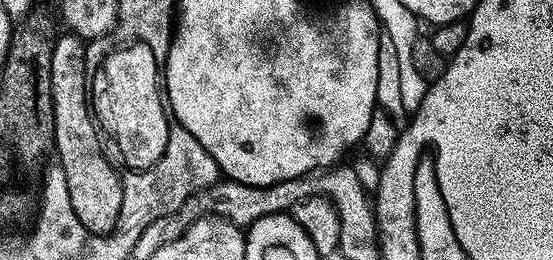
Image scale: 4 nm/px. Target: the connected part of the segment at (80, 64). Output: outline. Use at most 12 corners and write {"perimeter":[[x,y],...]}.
{"perimeter":[[61,33],[47,67],[53,149],[73,211],[108,234],[123,179],[90,107],[86,44]]}

